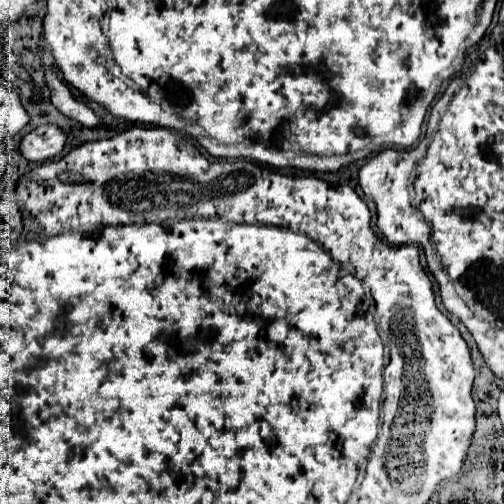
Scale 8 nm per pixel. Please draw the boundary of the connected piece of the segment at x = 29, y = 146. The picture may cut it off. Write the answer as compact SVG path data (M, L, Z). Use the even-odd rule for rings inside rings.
M44 124L28 132L22 142L20 142L20 152L26 160L42 162L42 160L52 160L60 158L66 148L66 134L54 126L54 124Z

